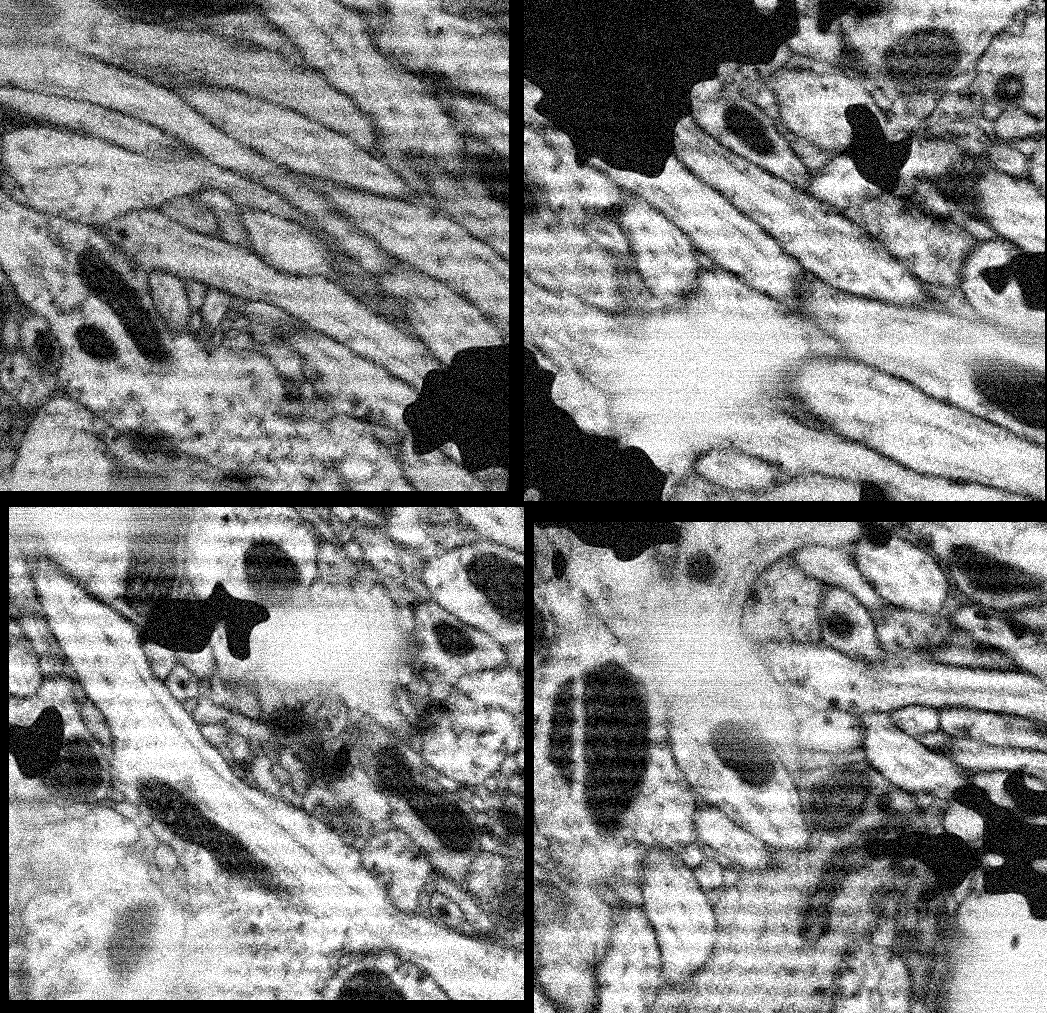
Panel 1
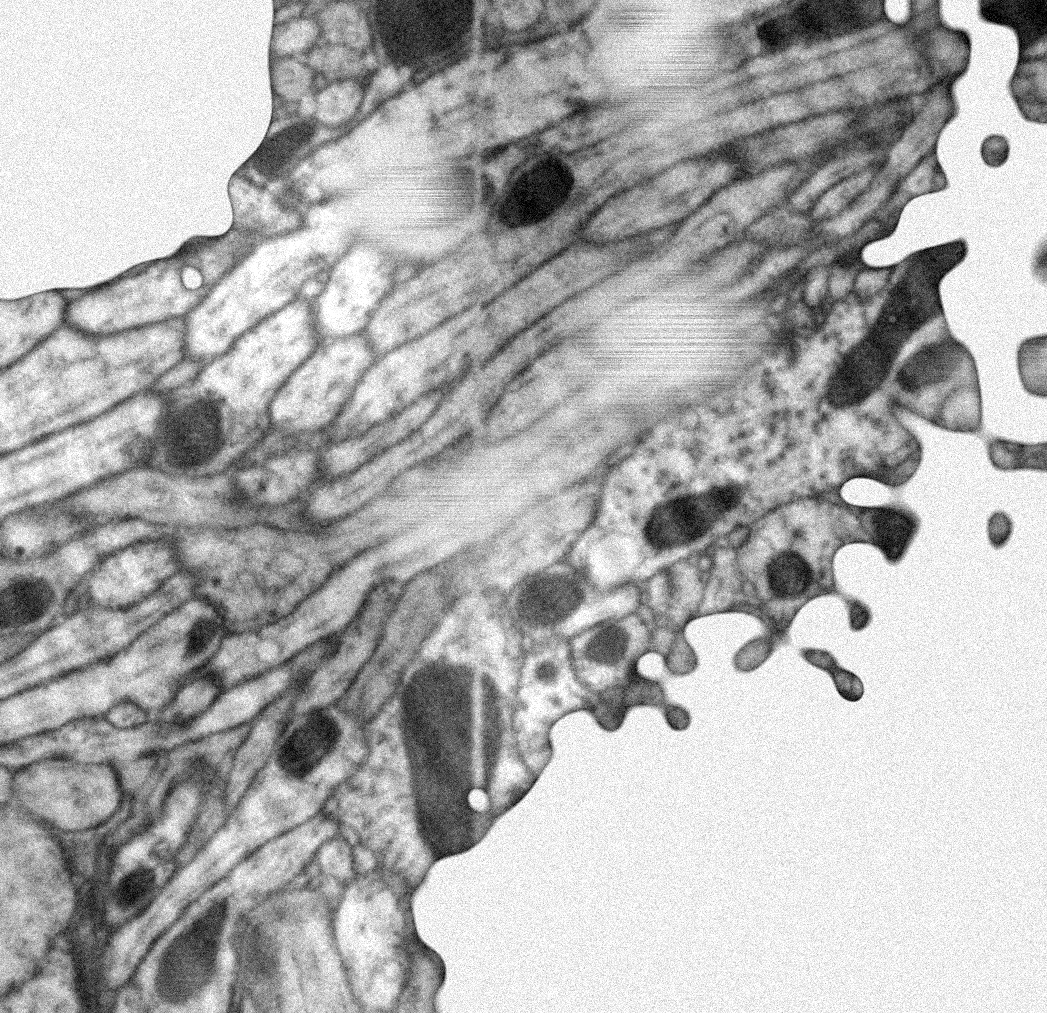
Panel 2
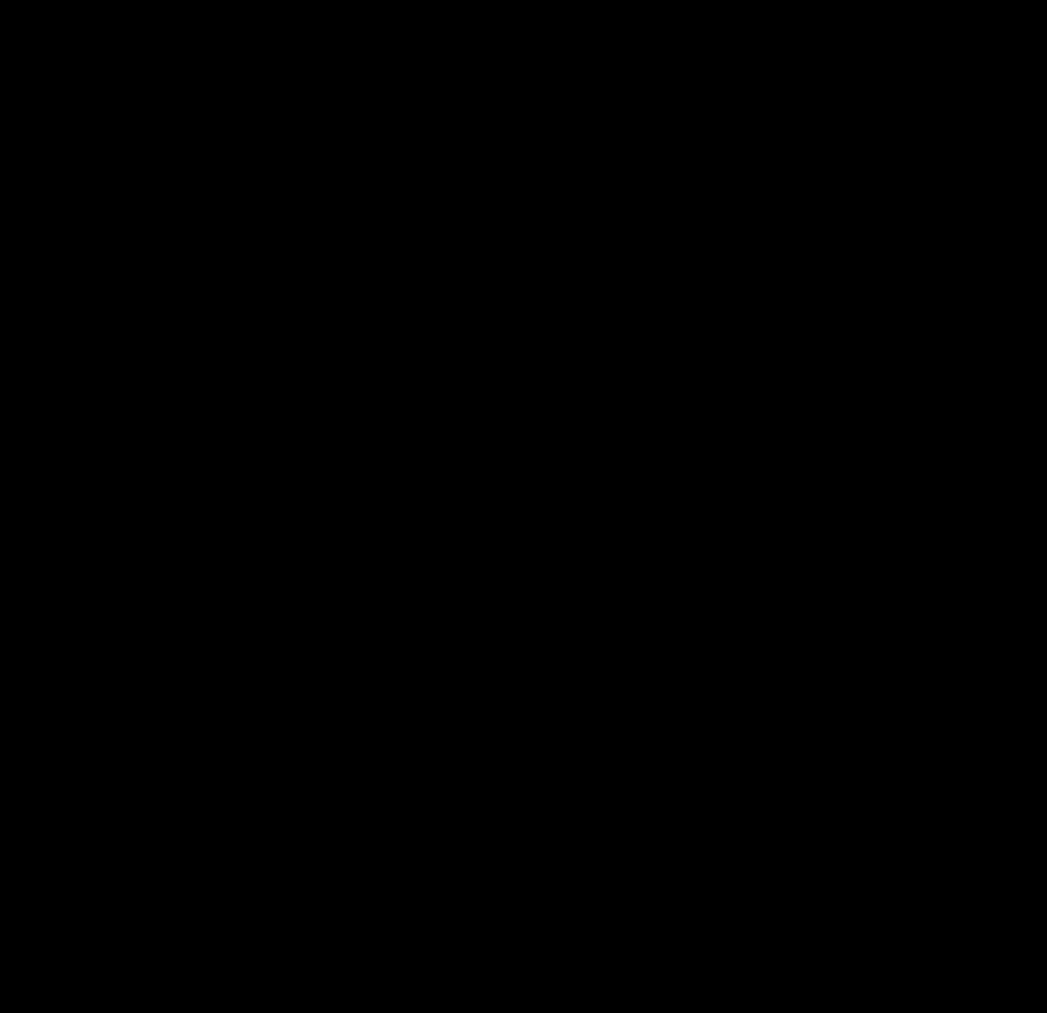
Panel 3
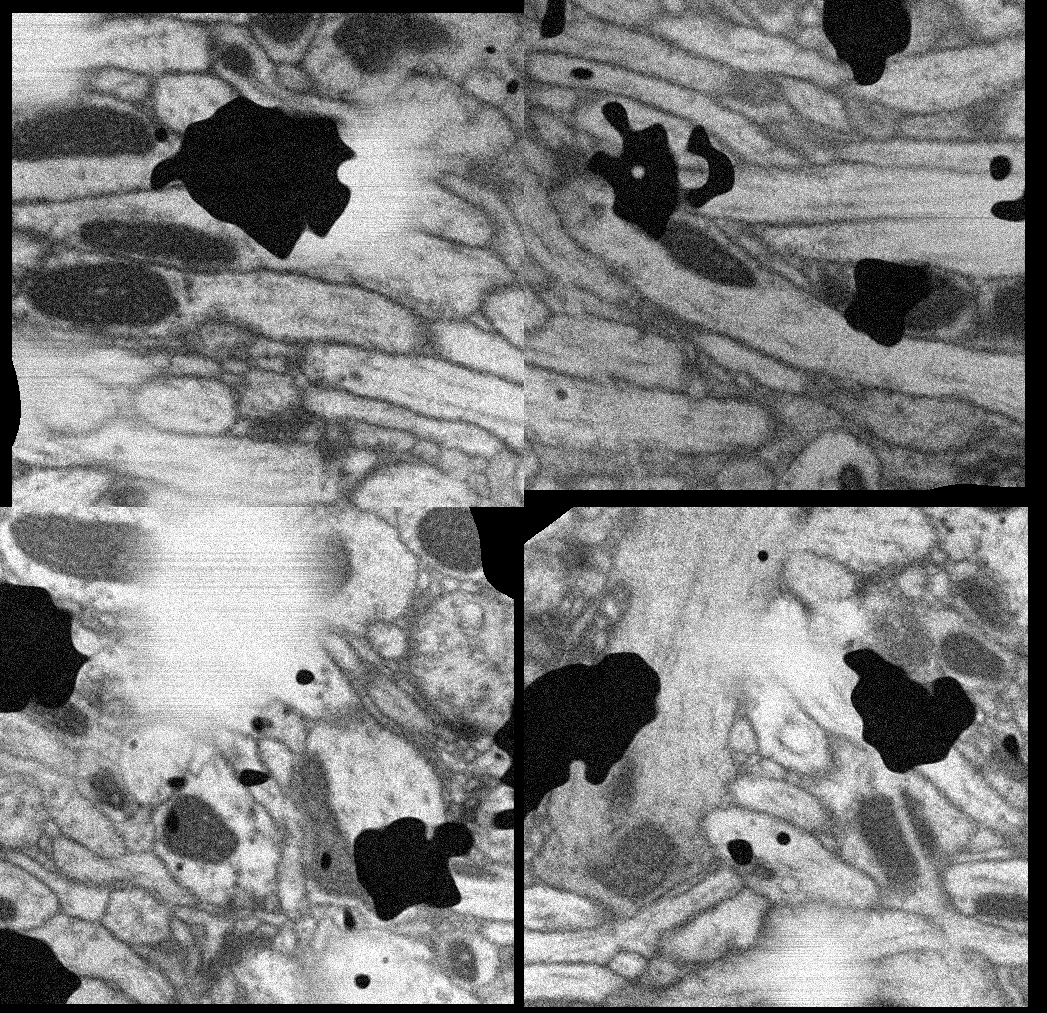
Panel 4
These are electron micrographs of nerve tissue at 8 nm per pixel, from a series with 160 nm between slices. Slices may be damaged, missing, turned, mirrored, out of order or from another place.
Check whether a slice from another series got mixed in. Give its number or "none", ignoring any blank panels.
none

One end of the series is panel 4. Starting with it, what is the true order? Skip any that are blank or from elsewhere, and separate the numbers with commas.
4, 1, 2

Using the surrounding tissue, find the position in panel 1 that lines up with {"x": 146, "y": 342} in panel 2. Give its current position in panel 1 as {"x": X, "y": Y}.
{"x": 897, "y": 336}

